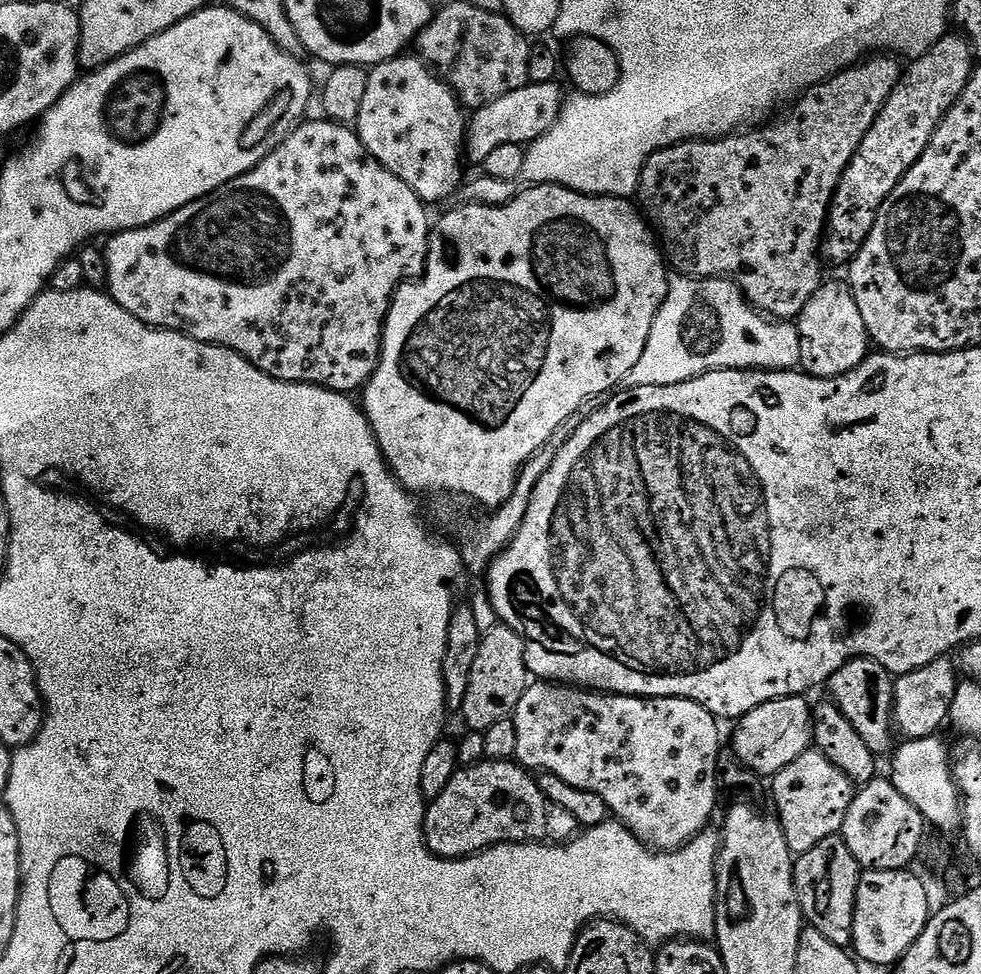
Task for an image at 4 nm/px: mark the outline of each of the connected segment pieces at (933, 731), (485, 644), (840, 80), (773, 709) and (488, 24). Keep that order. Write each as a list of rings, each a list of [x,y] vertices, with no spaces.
[[[951,659],[935,660],[921,668],[915,668],[904,676],[895,677],[894,702],[892,718],[897,733],[901,732],[904,740],[921,740],[927,736],[935,736],[943,724],[949,723],[952,715],[952,703],[958,683],[958,668]]]
[[[498,623],[496,628],[480,638],[478,659],[474,661],[474,670],[470,674],[470,686],[466,689],[462,709],[467,727],[473,732],[485,732],[498,722],[512,719],[529,683],[530,673],[526,666],[523,638],[513,628]]]
[[[876,54],[851,68],[844,69],[843,72],[837,72],[835,76],[825,80],[822,84],[813,84],[795,101],[797,104],[793,112],[788,112],[785,116],[777,115],[771,121],[773,124],[769,128],[762,129],[761,132],[745,131],[743,134],[729,134],[711,140],[683,140],[681,144],[673,144],[671,148],[659,148],[646,162],[640,175],[638,204],[643,215],[650,221],[651,227],[658,230],[658,240],[662,245],[667,263],[679,275],[691,276],[697,280],[731,278],[757,312],[765,317],[775,318],[777,321],[795,321],[806,306],[806,302],[810,302],[810,298],[814,298],[814,294],[821,284],[825,283],[824,268],[826,268],[826,264],[821,255],[821,243],[824,239],[825,224],[828,223],[832,196],[835,194],[843,172],[850,166],[855,152],[862,144],[862,140],[874,126],[884,103],[890,98],[895,87],[900,84],[902,65],[900,66],[899,62],[901,63],[899,59],[893,58],[891,55]]]
[[[783,696],[750,710],[750,714],[746,714],[735,725],[736,737],[730,741],[736,757],[761,778],[771,778],[778,770],[782,770],[782,766],[790,766],[798,754],[809,751],[813,747],[814,708],[806,701],[804,696]]]
[[[464,2],[464,4],[448,4],[441,10],[441,12],[439,9],[439,11],[433,15],[432,21],[427,24],[422,31],[420,31],[420,35],[418,37],[418,45],[419,44],[419,55],[423,57],[423,59],[427,61],[433,69],[439,70],[443,73],[446,77],[446,83],[452,88],[452,91],[456,93],[461,105],[463,105],[465,109],[478,109],[483,104],[489,104],[489,102],[494,98],[502,98],[502,94],[510,94],[514,90],[518,90],[522,86],[526,86],[530,83],[528,71],[530,70],[530,50],[532,49],[532,44],[530,43],[529,37],[525,35],[525,33],[519,32],[518,29],[508,21],[507,16],[503,14],[490,14],[486,10],[478,10],[478,6],[474,6],[470,2]]]

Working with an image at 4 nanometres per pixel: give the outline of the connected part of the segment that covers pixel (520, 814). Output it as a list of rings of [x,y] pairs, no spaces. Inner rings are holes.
[[[483,759],[478,764],[469,764],[456,769],[446,790],[427,805],[424,814],[424,845],[443,860],[462,860],[474,856],[498,844],[531,844],[548,841],[565,843],[577,835],[578,825],[574,814],[562,810],[542,794],[537,777],[529,769],[512,760]]]

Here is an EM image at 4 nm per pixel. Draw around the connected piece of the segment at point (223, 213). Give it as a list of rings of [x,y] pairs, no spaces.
[[[305,119],[293,128],[288,135],[265,160],[258,162],[246,174],[223,184],[209,196],[190,202],[176,212],[145,228],[135,228],[129,232],[115,233],[107,241],[108,248],[103,249],[104,261],[108,267],[107,291],[114,302],[122,306],[134,318],[138,318],[150,328],[162,328],[166,332],[180,332],[203,344],[217,344],[220,348],[229,348],[252,363],[275,380],[291,384],[316,384],[319,388],[330,388],[334,392],[352,394],[363,389],[374,370],[380,365],[380,342],[384,337],[384,320],[388,316],[388,307],[397,287],[405,283],[406,278],[416,278],[423,273],[428,263],[428,238],[430,220],[423,200],[402,182],[386,166],[382,166],[366,150],[366,146],[351,127],[337,124],[334,120]]]

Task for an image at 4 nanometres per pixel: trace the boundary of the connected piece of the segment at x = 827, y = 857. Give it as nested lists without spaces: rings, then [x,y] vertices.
[[[841,835],[822,838],[814,850],[799,853],[794,860],[794,882],[800,910],[805,921],[817,928],[834,946],[852,948],[854,938],[854,906],[858,898],[858,882],[862,871]]]

